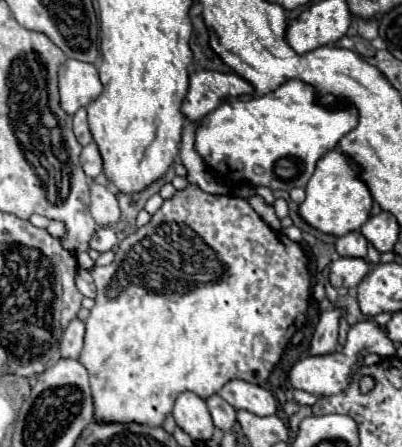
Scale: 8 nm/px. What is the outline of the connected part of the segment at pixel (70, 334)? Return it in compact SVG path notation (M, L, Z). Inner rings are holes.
M77 318L71 320L61 338L61 358L79 358L79 352L83 348L83 336L85 336L85 324Z

